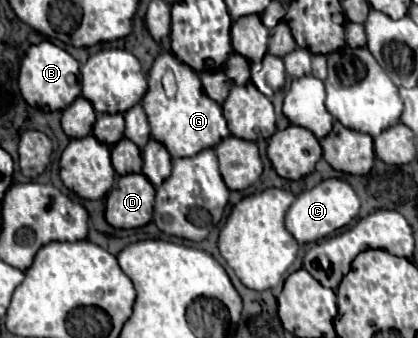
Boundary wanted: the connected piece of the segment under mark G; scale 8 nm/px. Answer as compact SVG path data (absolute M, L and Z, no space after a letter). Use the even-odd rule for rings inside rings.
M162 52L154 60L150 74L148 74L148 92L142 98L142 108L148 114L152 138L162 142L172 158L194 156L204 148L218 146L222 138L230 136L230 130L222 116L222 108L214 100L206 98L198 74L190 70L188 66L182 66L182 62L178 62L178 58L174 58L172 52ZM166 70L172 70L176 76L178 92L174 98L166 98L162 84L160 84Z

